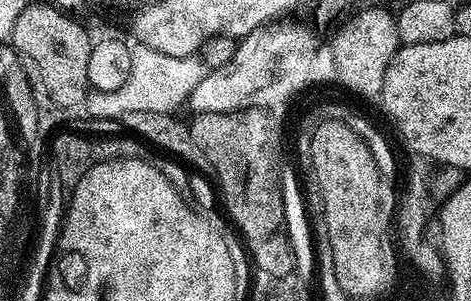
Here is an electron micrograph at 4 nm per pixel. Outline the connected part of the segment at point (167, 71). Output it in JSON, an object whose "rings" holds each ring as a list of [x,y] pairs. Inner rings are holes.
{"rings":[[[131,46],[129,76],[119,88],[111,92],[91,90],[83,101],[82,113],[91,118],[115,118],[121,120],[125,112],[165,112],[178,111],[178,106],[188,101],[190,94],[208,73],[198,56],[165,56],[148,46]]]}

